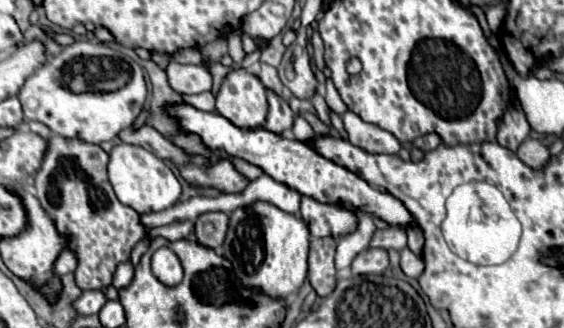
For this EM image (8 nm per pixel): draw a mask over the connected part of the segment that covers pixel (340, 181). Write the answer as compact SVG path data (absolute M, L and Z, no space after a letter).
M168 102L168 104L164 104L164 110L170 118L176 120L178 130L182 134L196 134L196 136L200 136L200 140L206 148L226 154L226 156L242 158L254 166L260 166L268 176L298 190L304 196L316 198L318 202L336 204L336 206L342 206L352 212L360 210L360 212L378 216L392 226L402 226L402 228L414 226L414 218L410 216L410 212L398 198L394 198L388 192L380 192L380 190L372 188L366 180L362 180L354 172L334 164L332 160L326 160L324 156L320 156L314 148L310 148L304 142L290 140L290 138L270 132L266 128L238 128L230 120L220 116L218 112L204 112L186 102L180 102L180 104Z

